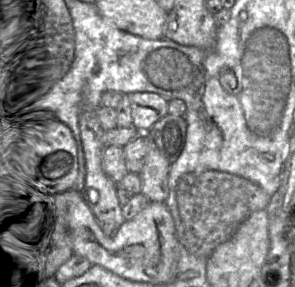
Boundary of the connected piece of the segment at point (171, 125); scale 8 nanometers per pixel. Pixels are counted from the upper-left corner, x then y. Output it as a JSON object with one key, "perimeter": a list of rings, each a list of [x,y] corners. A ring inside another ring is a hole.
{"perimeter":[[[165,115],[148,131],[148,136],[160,153],[171,164],[181,154],[187,133],[187,123],[184,116]]]}

